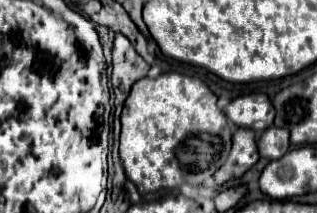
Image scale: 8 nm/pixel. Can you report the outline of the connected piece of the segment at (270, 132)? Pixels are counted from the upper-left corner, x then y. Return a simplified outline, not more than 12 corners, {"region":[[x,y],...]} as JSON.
{"region":[[271,126],[259,134],[261,156],[277,160],[289,150],[289,132]]}

